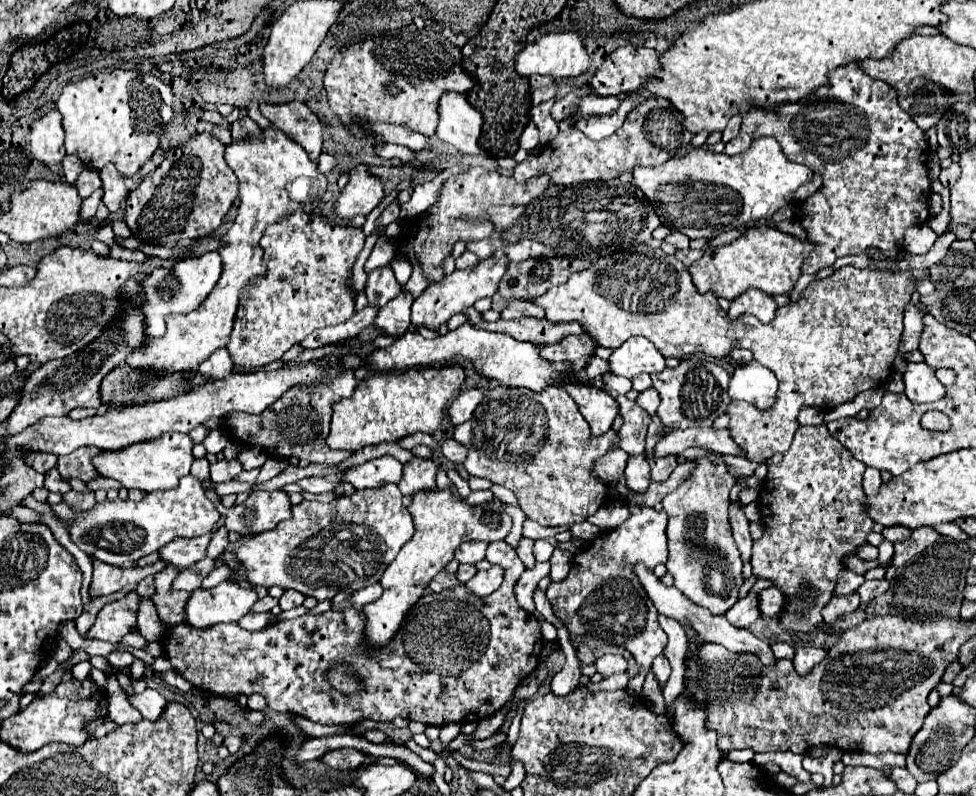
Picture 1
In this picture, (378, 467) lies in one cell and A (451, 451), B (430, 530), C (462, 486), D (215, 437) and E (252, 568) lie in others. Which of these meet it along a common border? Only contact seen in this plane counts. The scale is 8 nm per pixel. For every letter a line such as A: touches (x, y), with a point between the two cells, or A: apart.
A: apart
B: apart
C: apart
D: apart
E: touches (375, 486)

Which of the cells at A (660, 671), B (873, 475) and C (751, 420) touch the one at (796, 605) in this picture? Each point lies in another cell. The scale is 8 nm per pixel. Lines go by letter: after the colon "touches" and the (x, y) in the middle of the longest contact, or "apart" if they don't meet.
A: apart
B: touches (861, 481)
C: touches (789, 446)

